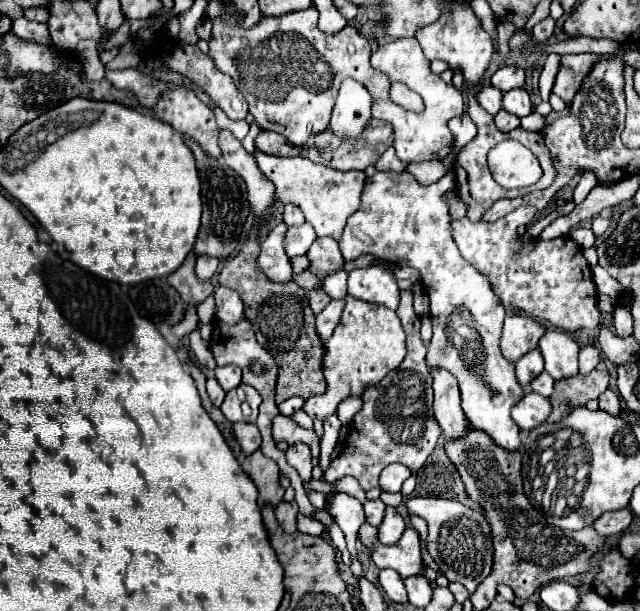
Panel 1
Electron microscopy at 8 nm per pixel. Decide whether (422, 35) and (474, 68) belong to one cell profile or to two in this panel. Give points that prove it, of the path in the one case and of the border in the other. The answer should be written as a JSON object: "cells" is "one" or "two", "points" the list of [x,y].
{"cells":"one","points":[[454,56]]}

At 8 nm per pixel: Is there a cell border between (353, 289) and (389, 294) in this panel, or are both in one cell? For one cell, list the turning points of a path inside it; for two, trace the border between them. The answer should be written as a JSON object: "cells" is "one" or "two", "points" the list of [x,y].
{"cells":"one","points":[[372,292]]}

